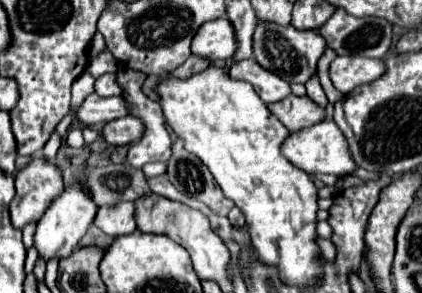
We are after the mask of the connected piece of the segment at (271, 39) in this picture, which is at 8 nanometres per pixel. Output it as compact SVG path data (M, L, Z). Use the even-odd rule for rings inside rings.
M258 21L252 35L252 47L256 61L264 69L276 73L288 83L306 83L312 77L312 73L316 73L316 63L322 57L326 43L318 31L296 31L296 27L292 25L280 27L278 23Z

